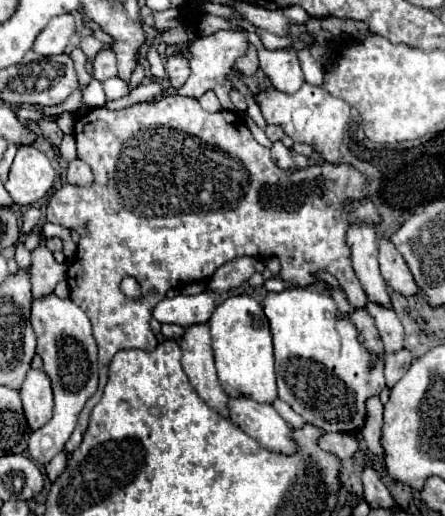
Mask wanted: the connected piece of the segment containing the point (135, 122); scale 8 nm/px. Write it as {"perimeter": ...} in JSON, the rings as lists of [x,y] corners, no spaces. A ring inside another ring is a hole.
{"perimeter":[[[169,95],[169,97],[163,97],[159,101],[145,101],[145,103],[137,103],[137,105],[131,105],[127,109],[119,109],[119,111],[111,111],[111,109],[105,109],[105,107],[99,107],[99,109],[91,109],[83,115],[79,115],[75,119],[75,127],[73,127],[73,137],[77,141],[77,157],[81,161],[85,161],[91,169],[93,169],[93,175],[95,175],[95,181],[91,187],[73,187],[73,185],[65,185],[61,187],[59,191],[55,191],[55,195],[49,199],[49,205],[45,209],[47,213],[47,221],[51,223],[61,223],[63,227],[67,229],[75,229],[77,233],[81,233],[81,241],[77,245],[77,253],[75,257],[69,261],[69,269],[67,269],[67,283],[69,283],[69,291],[71,291],[71,301],[75,305],[79,305],[91,325],[93,325],[93,337],[97,341],[97,347],[99,347],[99,387],[97,391],[91,395],[91,399],[85,403],[85,407],[81,409],[79,413],[79,421],[77,421],[77,427],[67,443],[67,451],[75,451],[81,443],[81,437],[87,429],[87,423],[89,423],[89,413],[91,409],[95,407],[95,403],[99,403],[101,395],[103,395],[103,387],[105,387],[105,381],[107,381],[107,367],[109,367],[109,361],[113,359],[113,355],[121,349],[145,349],[145,351],[153,351],[157,347],[157,337],[155,333],[151,331],[149,327],[149,321],[151,321],[151,311],[153,307],[165,299],[167,291],[169,289],[181,289],[183,285],[187,283],[193,283],[193,281],[207,281],[221,265],[237,259],[237,257],[255,257],[255,259],[269,259],[269,257],[277,257],[281,261],[281,279],[293,287],[309,287],[309,285],[315,285],[315,287],[321,287],[321,289],[329,289],[327,283],[323,283],[319,277],[315,277],[317,271],[325,271],[325,273],[331,273],[337,281],[339,281],[339,287],[343,289],[343,293],[347,295],[347,301],[355,307],[363,307],[367,303],[367,295],[351,267],[351,249],[347,247],[347,231],[351,225],[369,225],[369,227],[377,227],[381,223],[381,215],[377,211],[377,207],[373,205],[373,201],[369,199],[369,193],[367,193],[367,179],[365,179],[365,173],[361,173],[359,169],[355,169],[353,165],[347,165],[347,163],[317,163],[317,165],[311,165],[311,167],[305,167],[305,169],[291,169],[291,171],[285,171],[281,167],[277,167],[273,161],[271,161],[271,155],[269,155],[269,149],[259,145],[249,127],[243,123],[243,119],[239,115],[235,115],[233,111],[217,111],[217,113],[209,113],[205,111],[197,99],[193,97],[181,97],[181,95]],[[125,275],[133,275],[137,277],[137,281],[141,283],[141,299],[129,299],[123,295],[119,283]]]}

